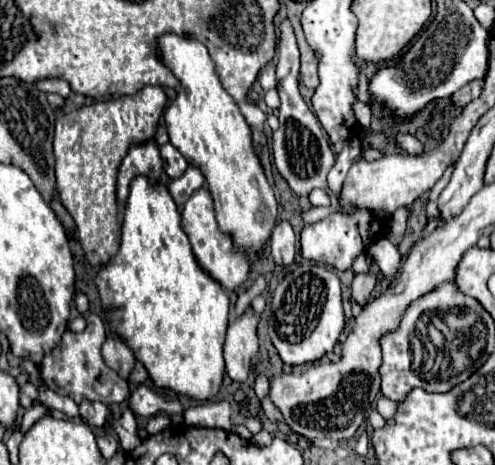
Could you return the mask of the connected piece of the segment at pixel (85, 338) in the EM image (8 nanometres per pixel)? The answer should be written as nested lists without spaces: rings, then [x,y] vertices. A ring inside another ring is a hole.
[[[86,314],[86,330],[80,334],[64,332],[60,344],[52,350],[52,364],[42,366],[46,384],[62,394],[70,396],[76,404],[88,400],[88,402],[104,402],[104,404],[122,404],[126,402],[130,390],[128,382],[122,380],[114,370],[110,370],[100,354],[100,348],[106,340],[106,326],[98,314]]]

